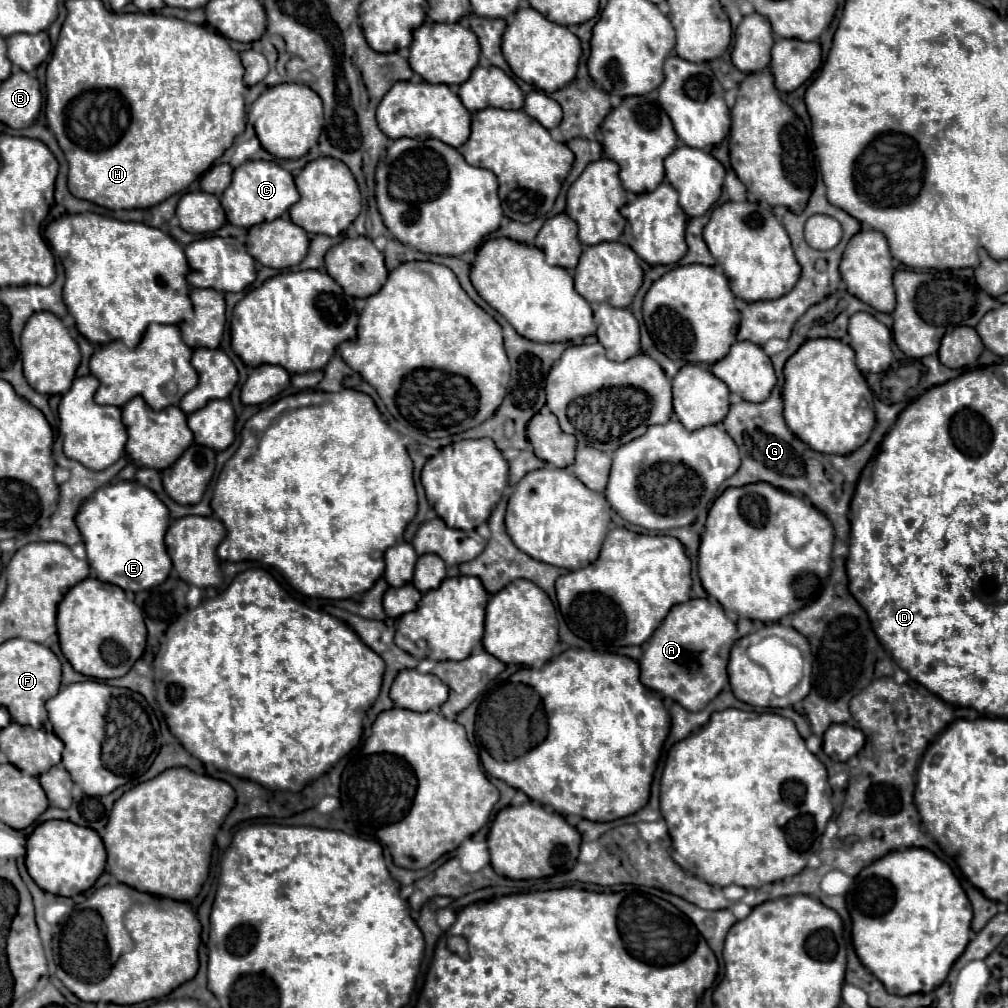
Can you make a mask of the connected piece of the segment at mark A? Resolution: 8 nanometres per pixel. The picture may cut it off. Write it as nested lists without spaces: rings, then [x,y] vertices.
[[[695,598],[685,604],[677,604],[671,608],[671,612],[663,620],[663,624],[653,632],[651,640],[643,648],[643,658],[639,660],[641,682],[667,698],[673,698],[685,710],[699,712],[729,684],[727,662],[729,662],[729,650],[735,640],[739,640],[737,626],[735,626],[735,622],[731,622],[725,616],[725,612],[719,604],[713,604],[703,598]]]

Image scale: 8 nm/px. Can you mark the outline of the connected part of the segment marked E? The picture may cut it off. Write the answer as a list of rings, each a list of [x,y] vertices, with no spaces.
[[[123,480],[123,482],[107,484],[95,490],[95,496],[91,496],[91,500],[87,500],[83,508],[79,508],[79,516],[75,516],[75,524],[79,524],[81,536],[85,534],[83,544],[87,548],[90,577],[121,586],[127,592],[141,592],[141,590],[159,586],[167,580],[171,572],[171,558],[165,550],[163,536],[169,526],[169,510],[155,496],[153,490],[145,488],[137,480]]]

